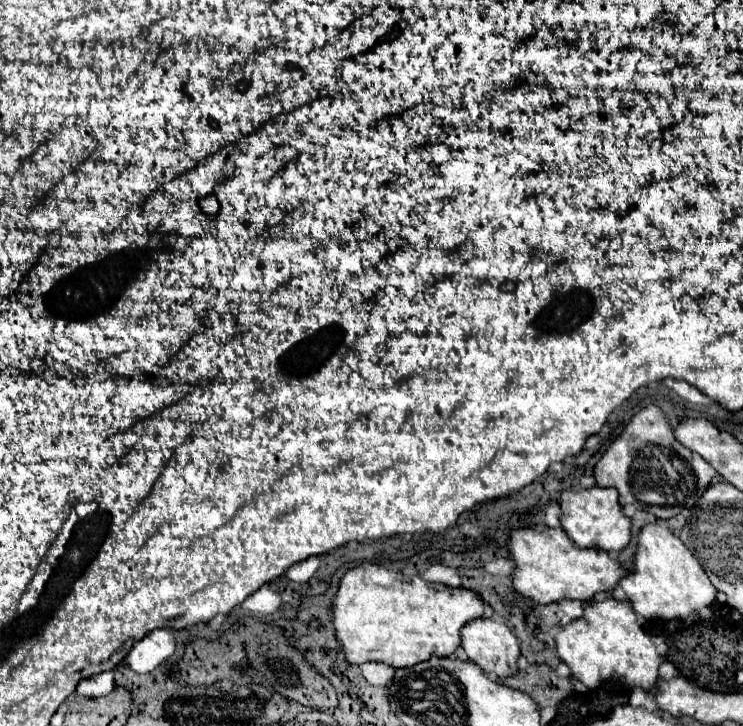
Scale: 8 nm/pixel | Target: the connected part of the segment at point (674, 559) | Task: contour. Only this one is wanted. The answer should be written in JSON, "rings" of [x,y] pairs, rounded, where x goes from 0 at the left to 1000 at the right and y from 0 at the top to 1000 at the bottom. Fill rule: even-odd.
{"rings":[[[875,720],[861,731],[859,759],[853,764],[853,784],[834,800],[834,809],[848,822],[848,831],[867,853],[923,853],[958,836],[966,811],[958,806],[942,775],[937,775],[929,756],[894,723]]]}

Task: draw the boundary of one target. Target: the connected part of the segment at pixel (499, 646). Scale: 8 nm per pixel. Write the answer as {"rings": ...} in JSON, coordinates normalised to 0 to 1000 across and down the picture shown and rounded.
{"rings":[[[659,850],[624,861],[622,894],[651,927],[689,933],[697,924],[697,880],[678,858],[668,858]]]}

